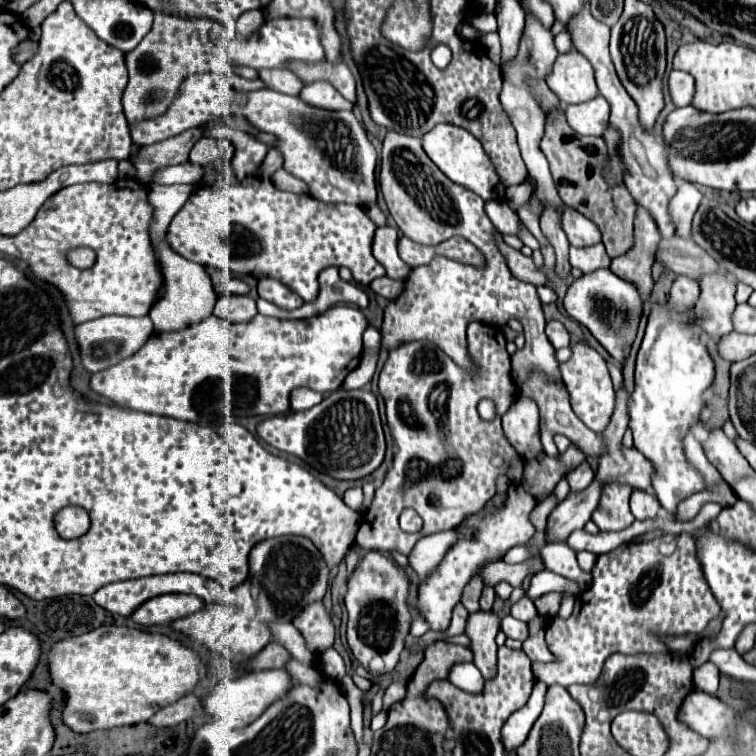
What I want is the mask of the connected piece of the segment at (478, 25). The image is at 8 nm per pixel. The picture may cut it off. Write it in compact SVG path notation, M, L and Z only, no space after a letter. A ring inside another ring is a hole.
M474 14L470 16L470 24L480 32L496 32L496 16L494 14Z

